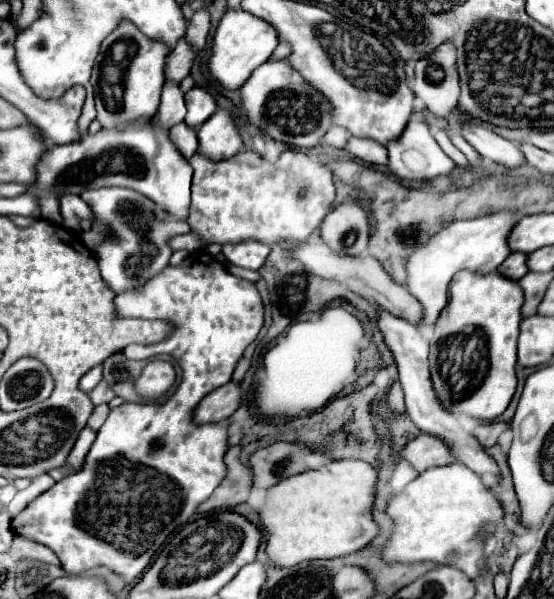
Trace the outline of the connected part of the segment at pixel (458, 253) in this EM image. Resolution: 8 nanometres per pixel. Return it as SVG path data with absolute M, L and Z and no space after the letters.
M497 211L491 215L483 215L471 221L453 221L449 227L441 229L427 243L419 245L407 263L407 283L405 287L417 301L423 305L423 323L421 327L431 327L441 309L447 305L447 285L451 277L461 269L473 269L475 273L491 273L495 271L511 253L507 239L517 225L515 211Z

